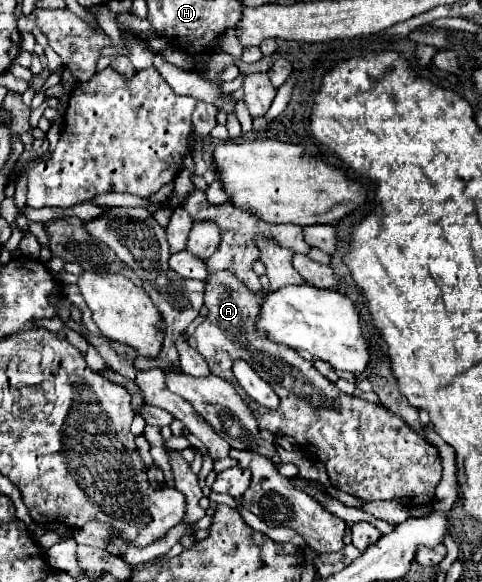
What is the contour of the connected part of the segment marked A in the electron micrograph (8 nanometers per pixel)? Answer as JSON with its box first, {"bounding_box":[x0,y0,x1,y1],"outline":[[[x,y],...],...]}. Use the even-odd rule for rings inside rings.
{"bounding_box":[188,271,442,506],"outline":[[[232,271],[210,273],[204,283],[204,307],[208,309],[208,315],[204,323],[196,327],[196,333],[188,343],[202,353],[214,375],[226,379],[234,387],[238,387],[238,383],[230,369],[232,361],[238,357],[250,361],[254,371],[270,381],[274,391],[282,397],[278,409],[262,409],[258,403],[244,399],[254,411],[260,431],[292,437],[304,453],[310,451],[326,465],[334,487],[360,499],[396,499],[409,506],[428,505],[434,500],[434,489],[442,477],[442,461],[432,443],[386,407],[338,391],[334,383],[326,381],[326,377],[322,377],[314,365],[304,361],[294,349],[258,337],[254,321],[258,317],[260,299],[238,281]]]}

